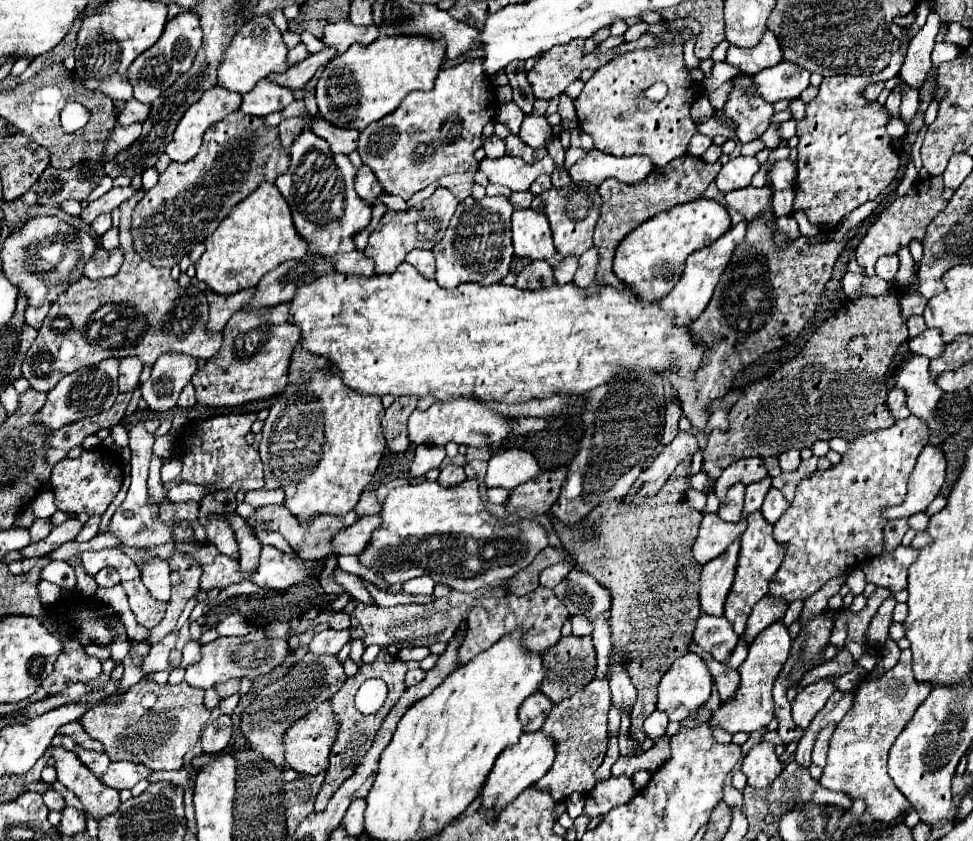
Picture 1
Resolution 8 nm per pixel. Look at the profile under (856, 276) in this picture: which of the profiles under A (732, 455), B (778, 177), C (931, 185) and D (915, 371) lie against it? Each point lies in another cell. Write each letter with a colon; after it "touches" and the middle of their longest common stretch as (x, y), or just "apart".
A: touches (871, 295)
B: apart
C: touches (862, 269)
D: apart

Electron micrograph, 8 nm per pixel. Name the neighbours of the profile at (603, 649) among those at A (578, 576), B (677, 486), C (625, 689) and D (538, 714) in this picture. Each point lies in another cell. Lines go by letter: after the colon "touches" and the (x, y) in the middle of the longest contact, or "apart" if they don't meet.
A: touches (600, 614)
B: touches (610, 630)
C: touches (607, 669)
D: apart

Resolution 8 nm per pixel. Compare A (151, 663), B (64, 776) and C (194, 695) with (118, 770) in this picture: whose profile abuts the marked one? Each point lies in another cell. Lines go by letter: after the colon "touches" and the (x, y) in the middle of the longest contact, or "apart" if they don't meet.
A: apart
B: touches (109, 786)
C: touches (135, 762)

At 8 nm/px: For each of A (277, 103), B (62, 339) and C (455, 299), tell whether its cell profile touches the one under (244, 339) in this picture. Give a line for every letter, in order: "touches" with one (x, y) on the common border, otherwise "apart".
A: apart
B: touches (219, 348)
C: touches (293, 322)

